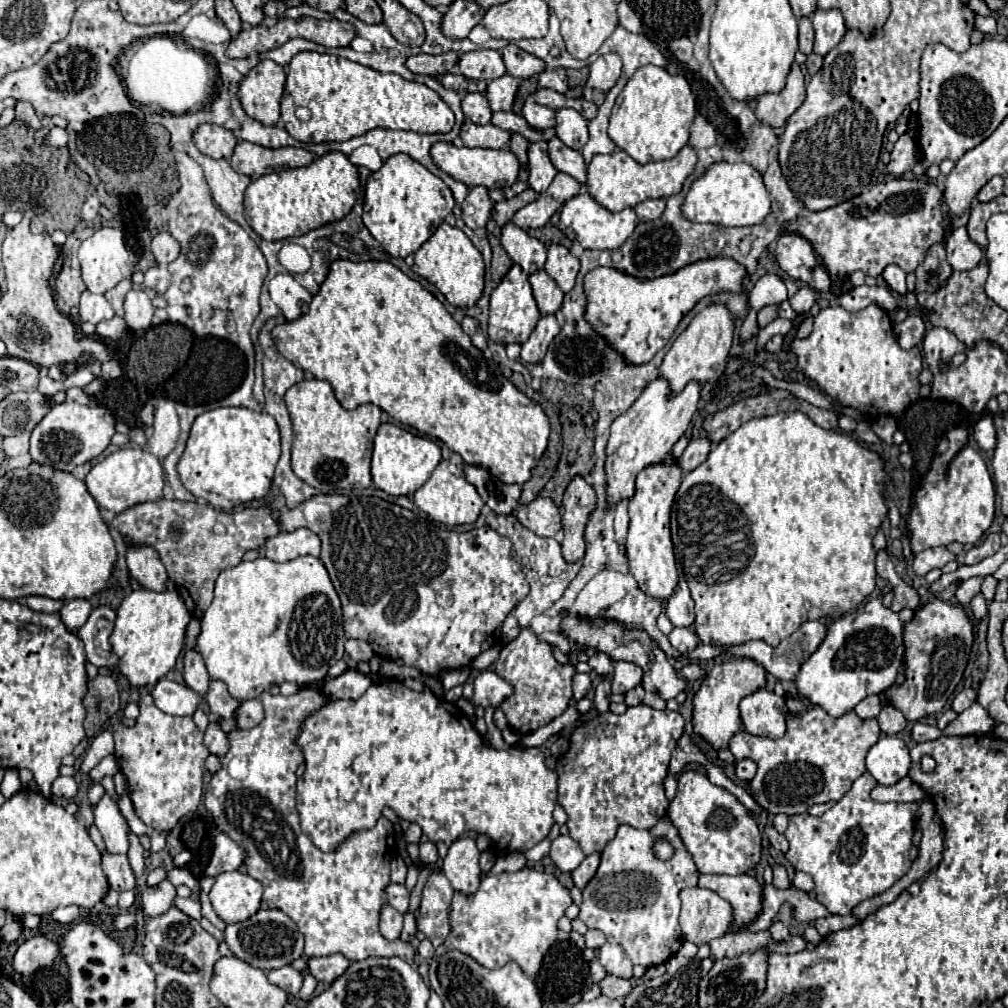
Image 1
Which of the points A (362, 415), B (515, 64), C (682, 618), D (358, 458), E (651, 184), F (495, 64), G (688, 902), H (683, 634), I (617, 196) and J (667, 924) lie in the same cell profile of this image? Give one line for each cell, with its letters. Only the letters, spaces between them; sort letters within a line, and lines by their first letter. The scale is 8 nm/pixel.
A D
B
C
E I
F
G
H
J

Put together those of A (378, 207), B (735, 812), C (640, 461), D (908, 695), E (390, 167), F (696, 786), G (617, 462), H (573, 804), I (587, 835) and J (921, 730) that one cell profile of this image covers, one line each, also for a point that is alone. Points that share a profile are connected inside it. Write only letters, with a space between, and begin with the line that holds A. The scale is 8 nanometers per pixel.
A E
B F
C G
D
H I
J

